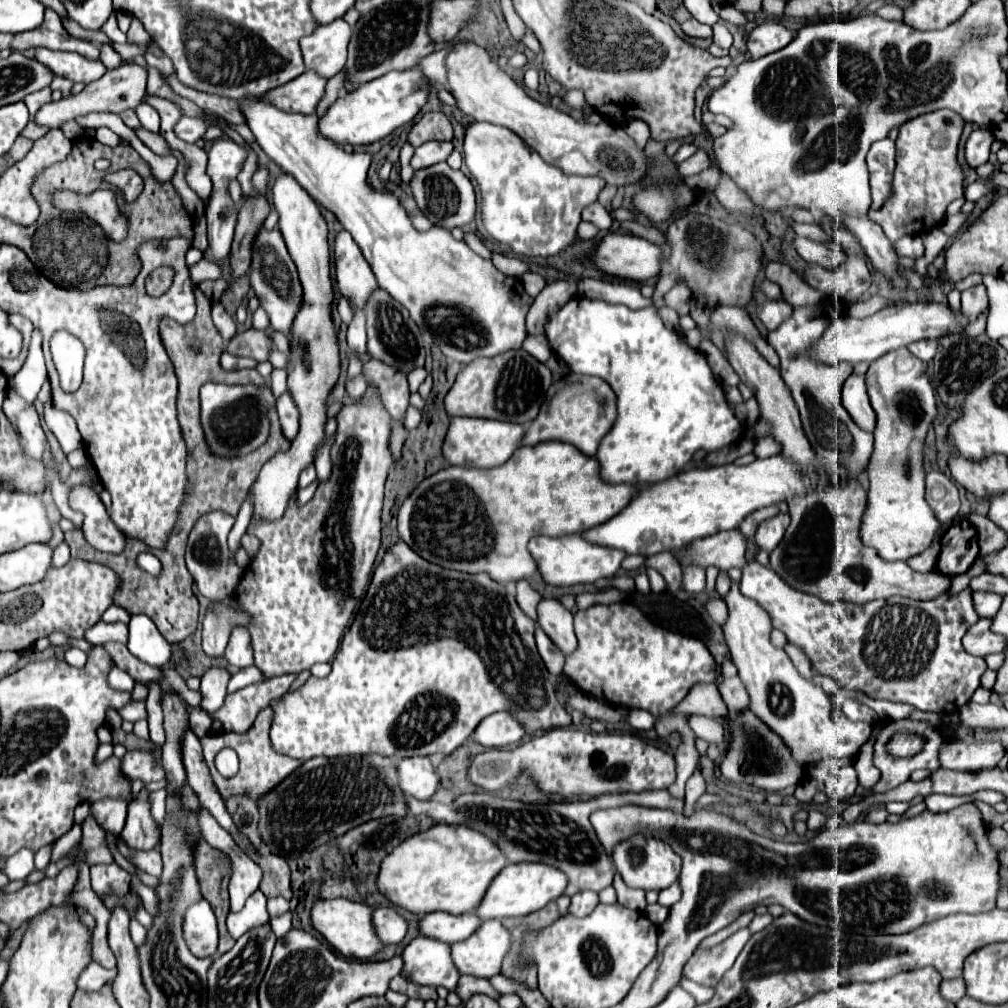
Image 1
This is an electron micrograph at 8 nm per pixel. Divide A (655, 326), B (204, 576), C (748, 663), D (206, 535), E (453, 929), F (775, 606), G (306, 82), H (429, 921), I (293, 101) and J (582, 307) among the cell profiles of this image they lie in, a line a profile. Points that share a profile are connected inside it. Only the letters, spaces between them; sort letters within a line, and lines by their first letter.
A J
B D
C
E H
F
G I

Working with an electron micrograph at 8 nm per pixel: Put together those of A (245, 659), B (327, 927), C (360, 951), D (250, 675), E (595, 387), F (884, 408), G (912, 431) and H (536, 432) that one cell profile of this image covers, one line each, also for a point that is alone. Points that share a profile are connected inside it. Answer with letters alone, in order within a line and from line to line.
A
B C
D
E H
F G

